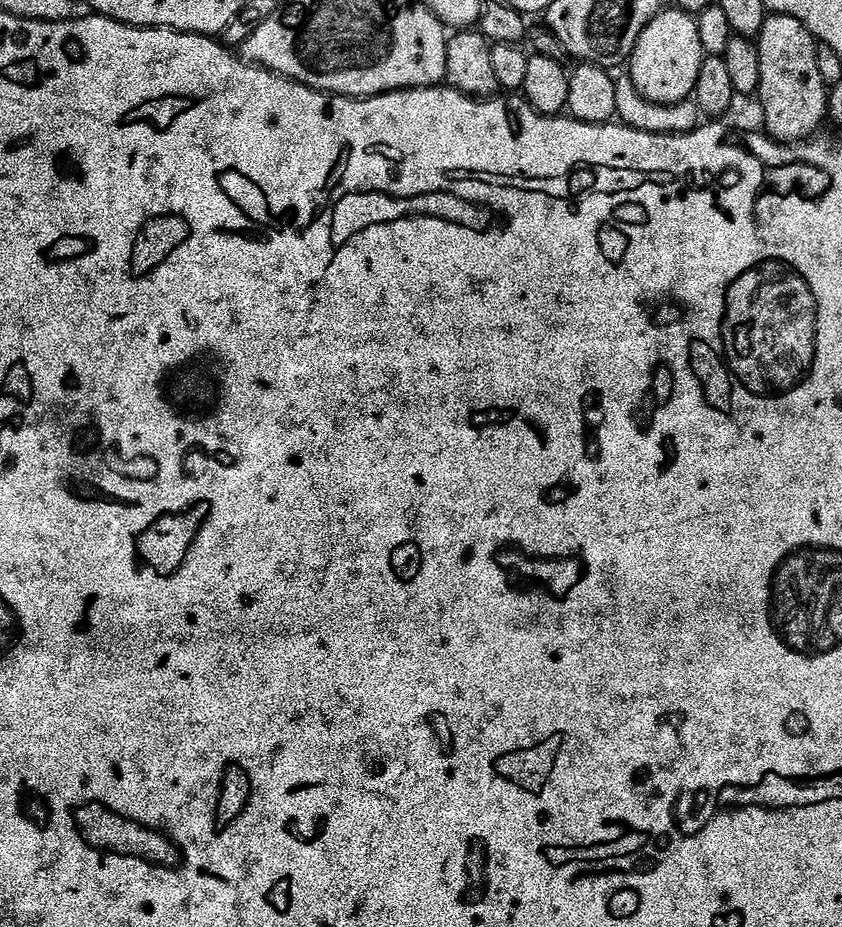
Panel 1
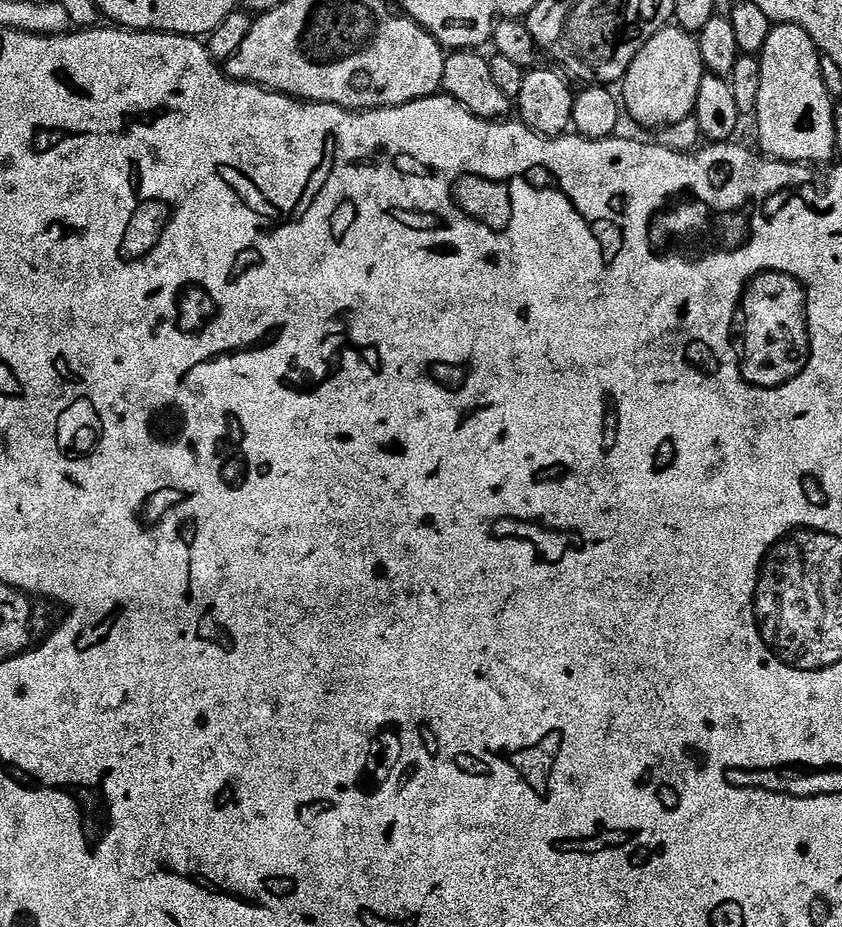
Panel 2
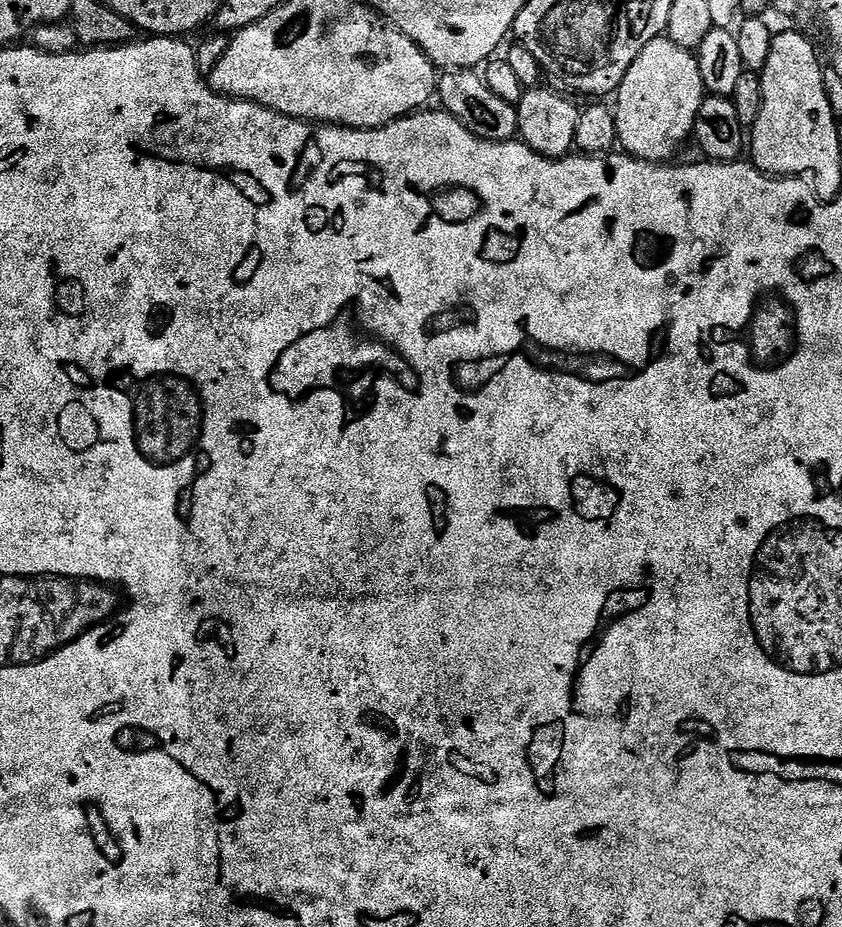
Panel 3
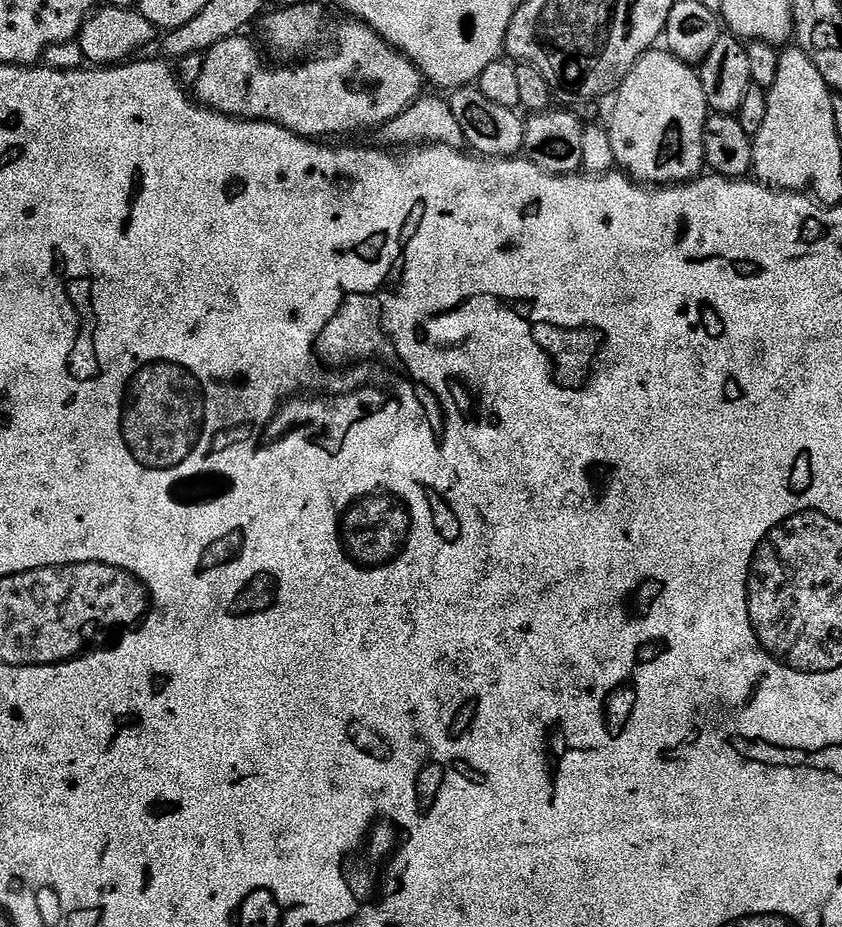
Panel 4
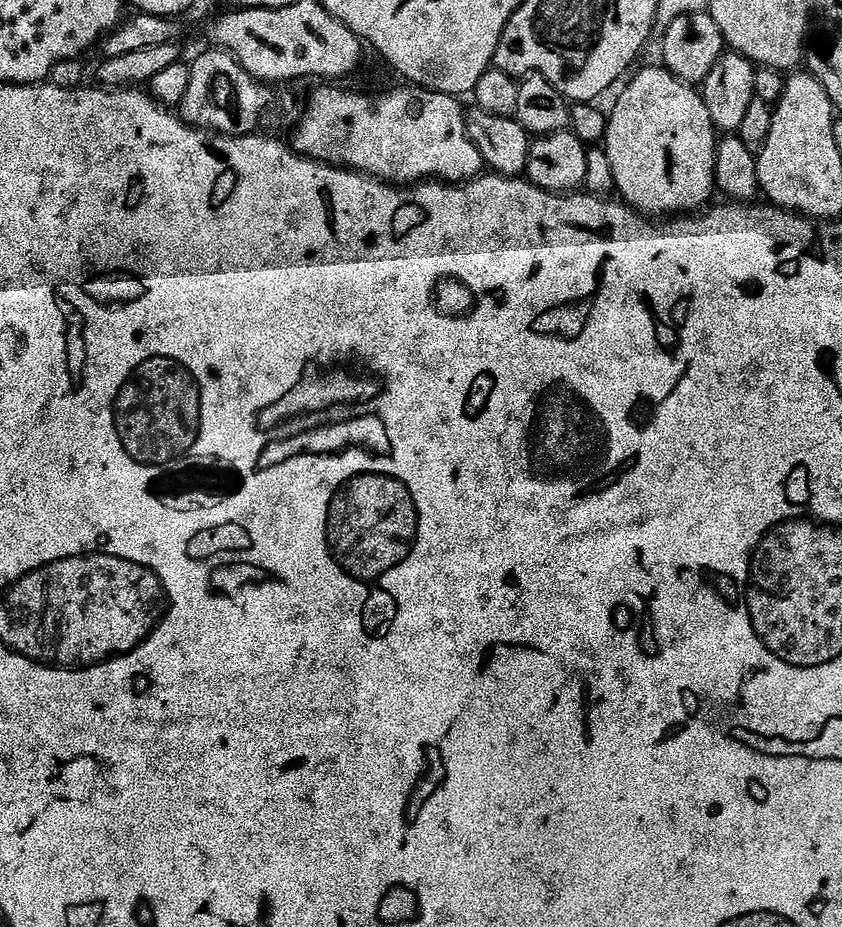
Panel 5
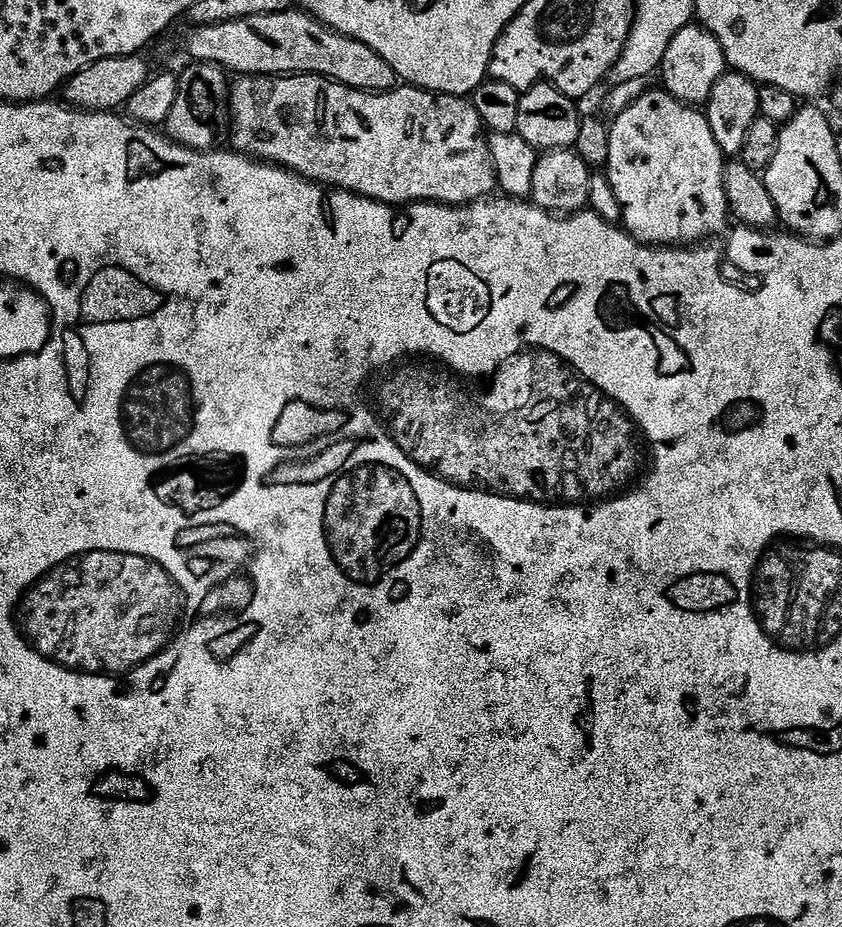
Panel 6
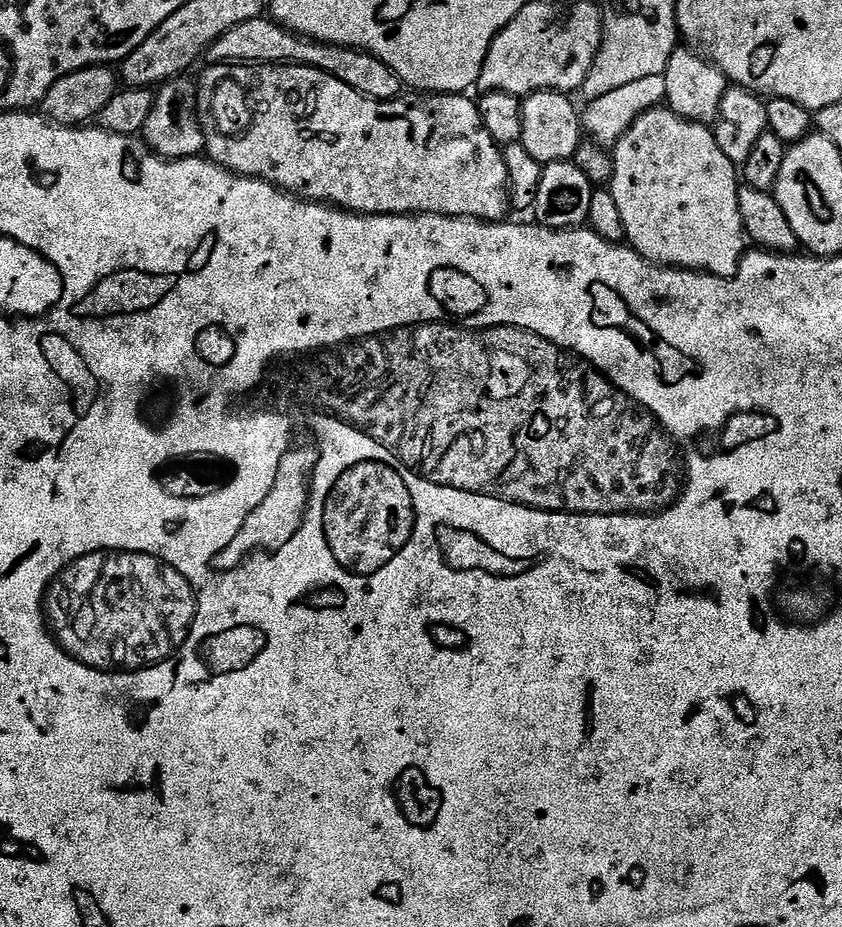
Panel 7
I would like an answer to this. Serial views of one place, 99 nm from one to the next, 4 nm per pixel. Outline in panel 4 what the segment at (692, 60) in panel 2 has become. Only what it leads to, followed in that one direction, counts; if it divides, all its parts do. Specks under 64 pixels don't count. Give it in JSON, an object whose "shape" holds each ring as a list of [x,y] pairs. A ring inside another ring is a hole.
{"shape":[[[667,50],[647,52],[632,67],[630,74],[626,74],[614,93],[615,100],[616,105],[612,108],[612,117],[606,120],[606,127],[619,171],[649,186],[687,184],[705,171],[704,127],[710,109],[706,102],[706,90],[702,90],[699,71],[693,65],[682,62],[673,52]]]}

